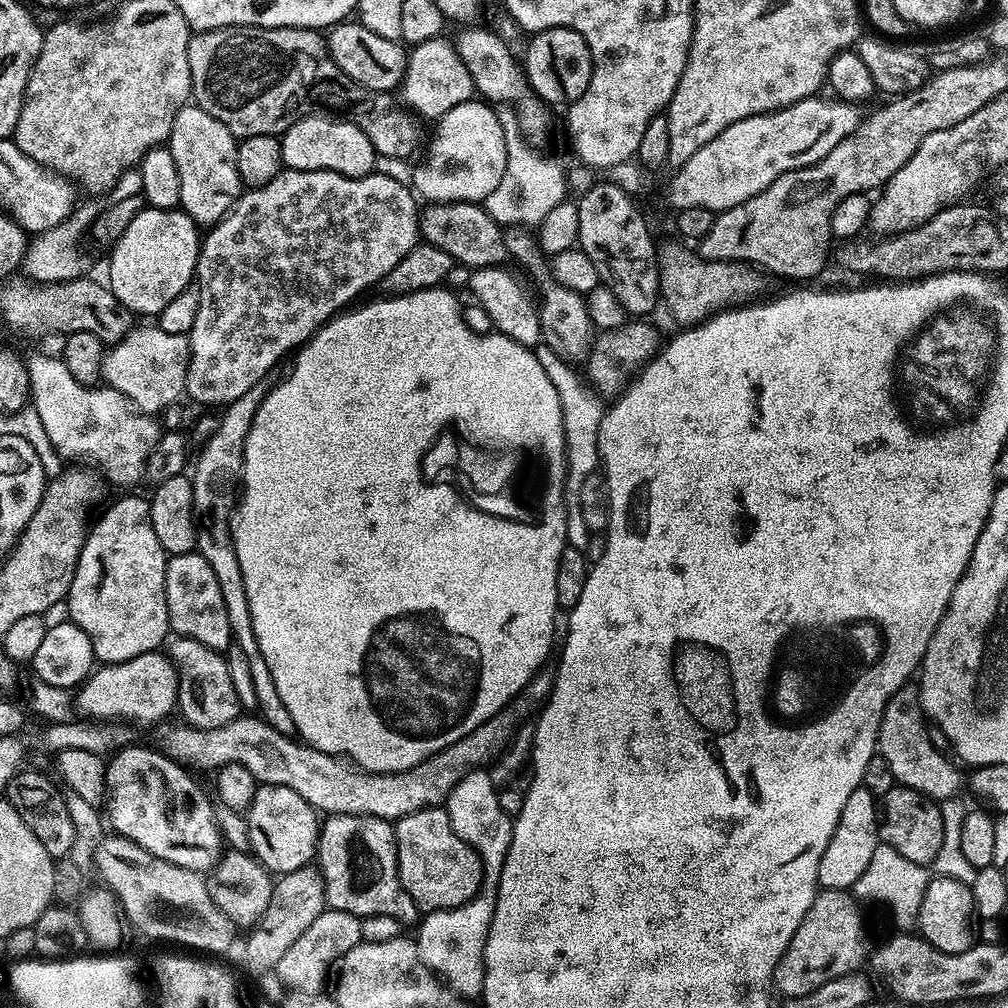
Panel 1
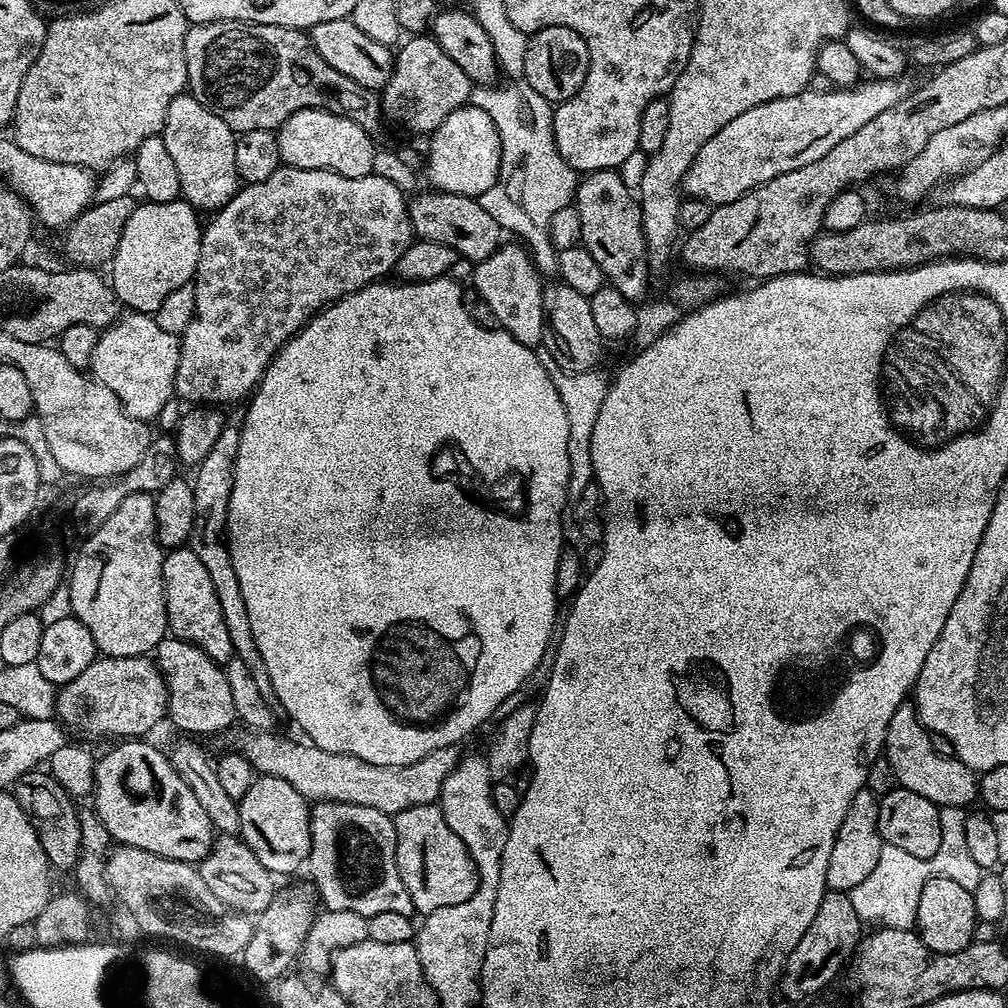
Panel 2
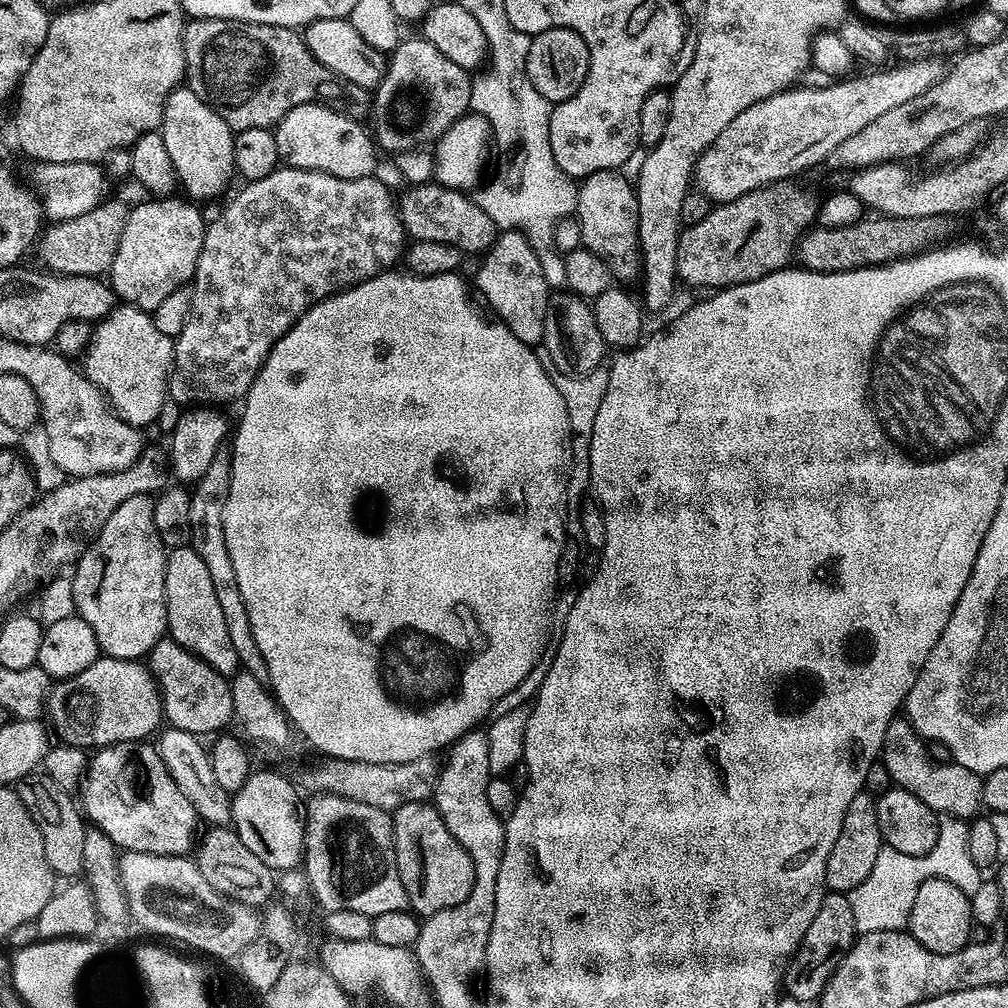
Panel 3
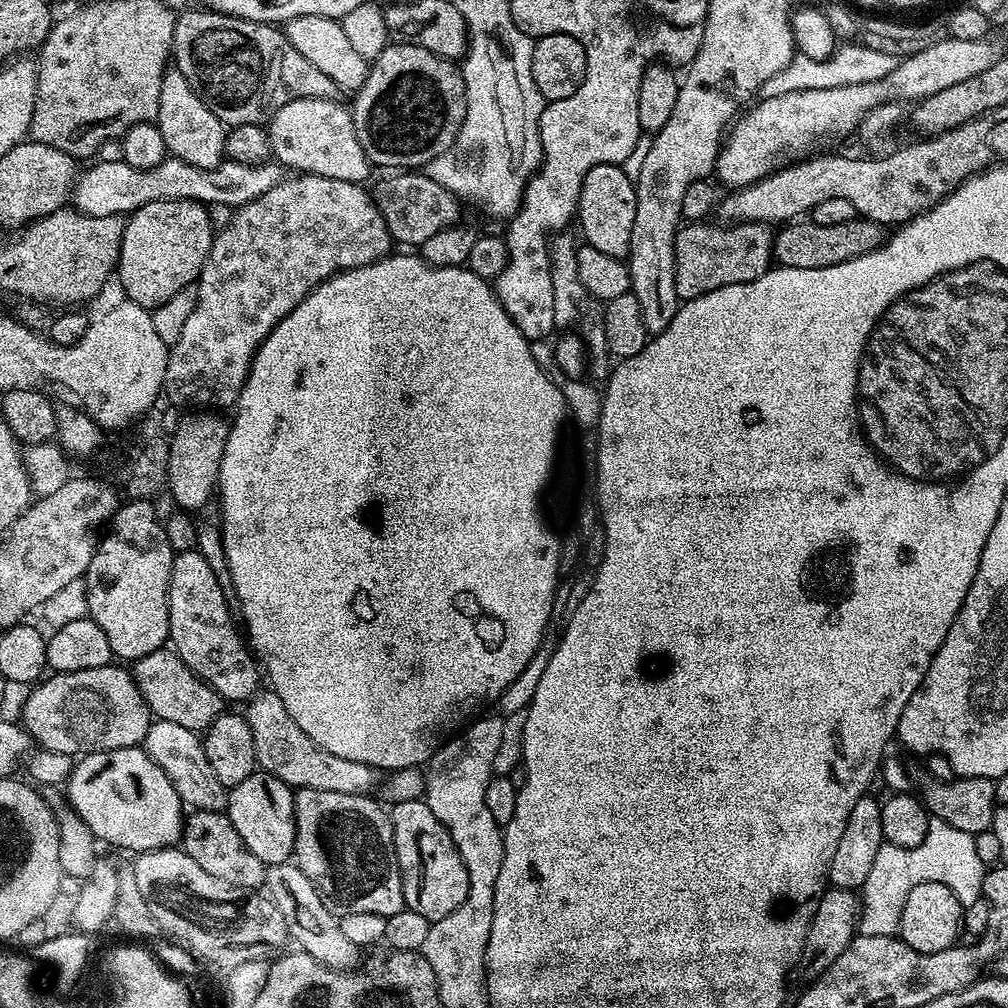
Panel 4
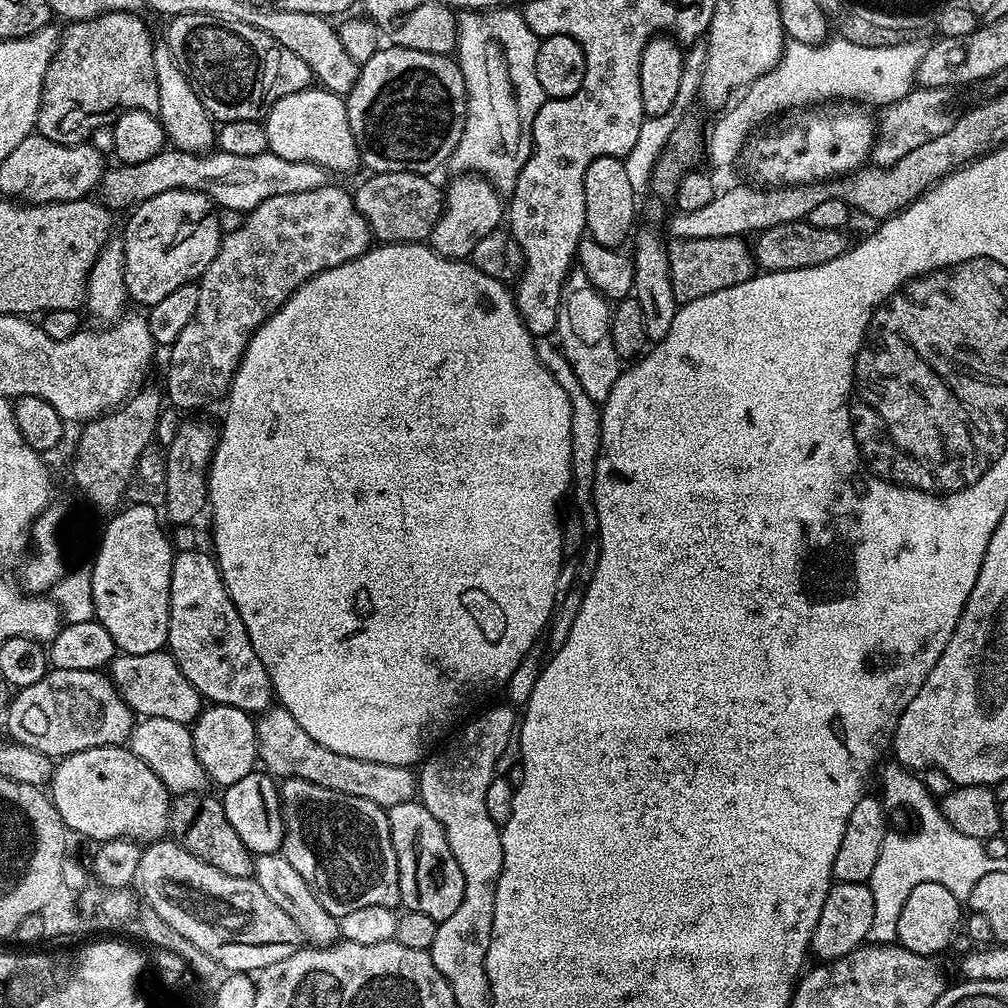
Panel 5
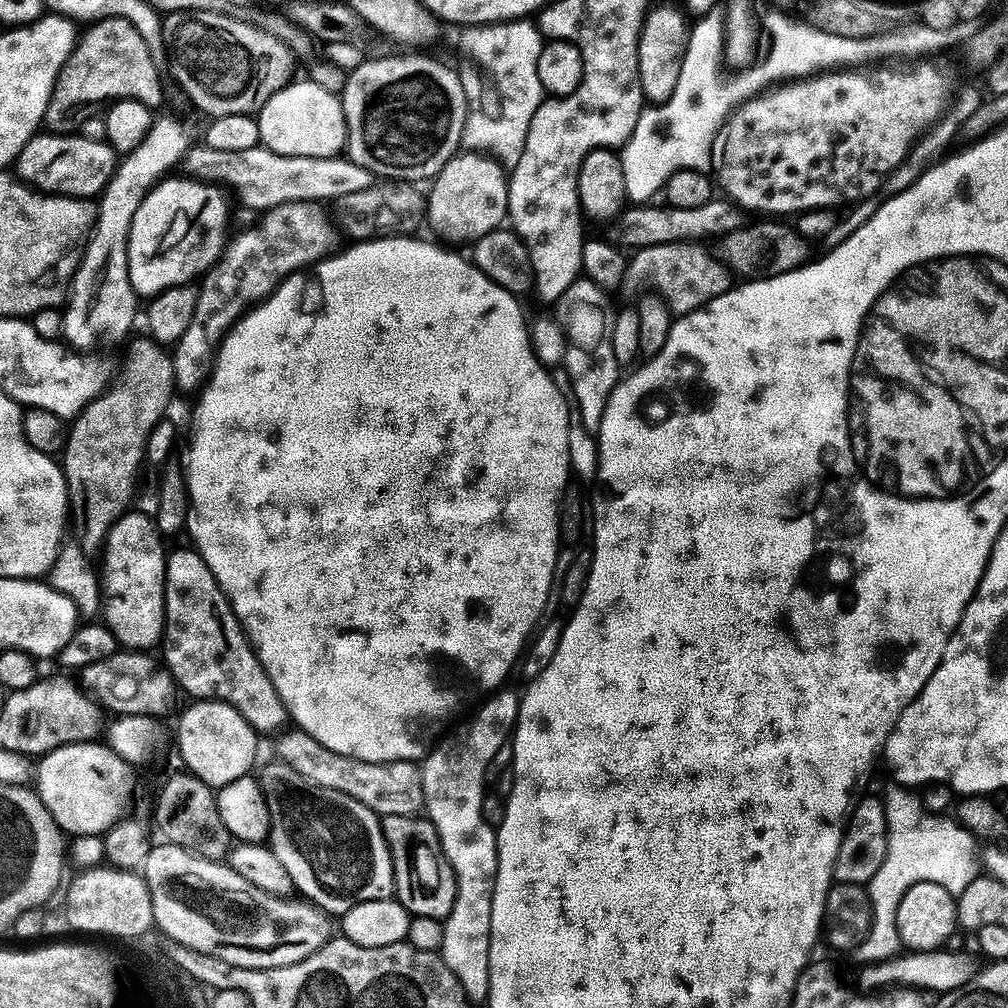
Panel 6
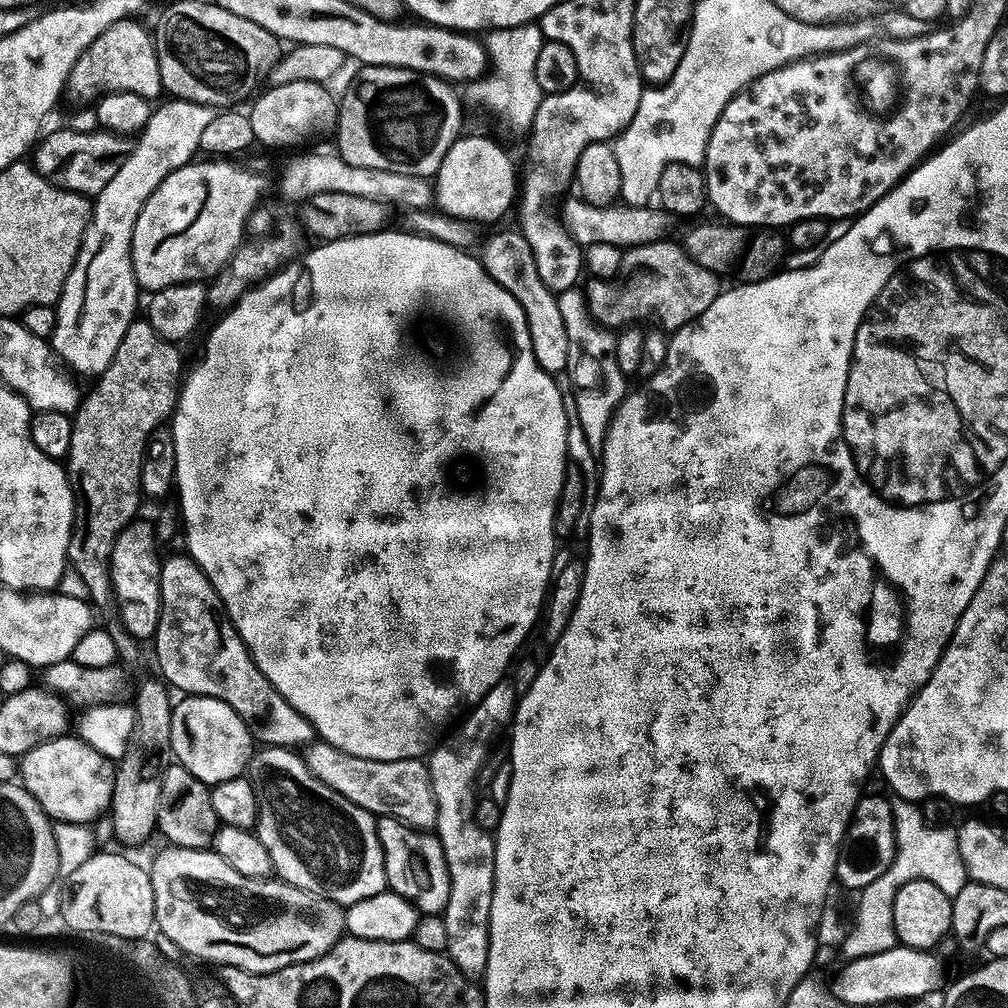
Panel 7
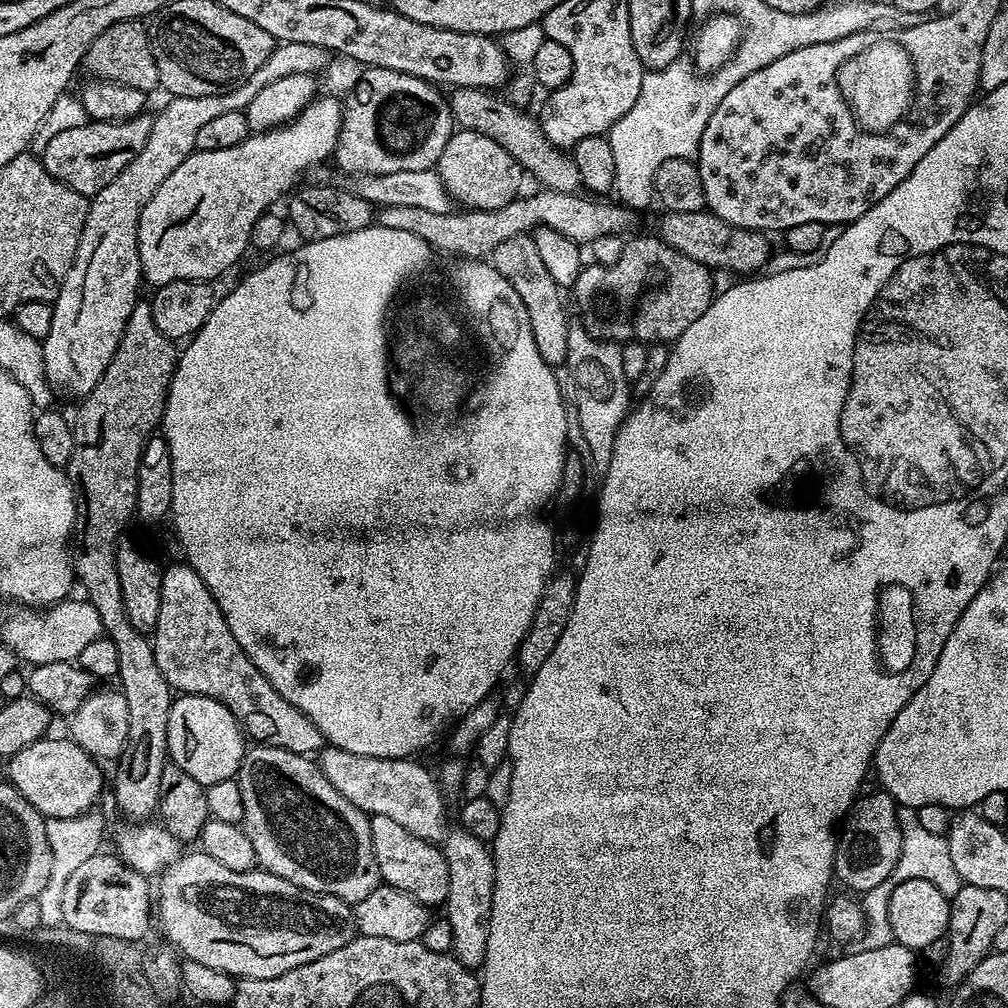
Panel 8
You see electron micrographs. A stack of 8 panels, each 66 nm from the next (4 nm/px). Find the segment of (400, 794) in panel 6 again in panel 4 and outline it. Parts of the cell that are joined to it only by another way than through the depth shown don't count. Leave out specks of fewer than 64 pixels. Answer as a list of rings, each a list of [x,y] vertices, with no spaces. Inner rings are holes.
[[[271,690],[257,691],[251,700],[247,701],[246,710],[243,709],[244,721],[250,726],[250,734],[254,734],[254,754],[256,763],[274,778],[286,782],[289,788],[299,790],[334,790],[338,794],[358,794],[363,796],[371,793],[377,787],[377,769],[362,762],[350,762],[350,758],[338,758],[338,754],[330,754],[282,706],[282,698]]]

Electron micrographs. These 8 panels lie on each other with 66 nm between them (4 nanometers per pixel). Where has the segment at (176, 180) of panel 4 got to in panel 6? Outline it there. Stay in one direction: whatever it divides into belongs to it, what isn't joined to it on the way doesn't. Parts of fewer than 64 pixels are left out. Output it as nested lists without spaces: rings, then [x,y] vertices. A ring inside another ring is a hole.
[[[207,146],[189,147],[182,161],[183,175],[194,180],[233,188],[248,208],[267,210],[286,202],[338,202],[354,190],[366,190],[374,182],[373,174],[343,155],[330,158],[302,158],[274,154],[274,150],[257,146],[250,150],[214,150]]]

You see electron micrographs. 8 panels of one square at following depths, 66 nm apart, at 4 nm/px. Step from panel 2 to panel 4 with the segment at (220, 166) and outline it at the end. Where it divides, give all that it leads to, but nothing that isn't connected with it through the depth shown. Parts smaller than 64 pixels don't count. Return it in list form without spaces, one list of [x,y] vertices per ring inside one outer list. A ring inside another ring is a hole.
[[[175,68],[165,71],[159,90],[156,125],[171,155],[199,169],[212,169],[225,159],[227,131],[220,119],[194,94],[185,75]]]

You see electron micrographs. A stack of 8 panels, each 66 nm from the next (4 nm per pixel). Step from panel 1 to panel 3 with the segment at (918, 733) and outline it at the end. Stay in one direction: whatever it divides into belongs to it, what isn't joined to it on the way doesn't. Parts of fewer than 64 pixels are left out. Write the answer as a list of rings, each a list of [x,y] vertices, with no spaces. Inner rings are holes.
[[[897,718],[887,727],[880,762],[886,766],[895,787],[914,794],[924,805],[930,806],[932,812],[966,822],[975,819],[983,809],[985,779],[955,762],[935,764],[929,758],[927,743],[917,735],[907,719]]]

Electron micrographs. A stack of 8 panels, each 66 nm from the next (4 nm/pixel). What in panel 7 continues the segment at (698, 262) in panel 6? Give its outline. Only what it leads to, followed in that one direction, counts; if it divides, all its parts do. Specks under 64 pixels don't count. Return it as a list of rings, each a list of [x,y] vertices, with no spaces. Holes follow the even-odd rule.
[[[665,238],[652,245],[627,249],[618,277],[620,285],[607,280],[591,281],[592,285],[586,288],[586,295],[588,308],[597,324],[616,330],[625,323],[624,318],[656,312],[657,318],[665,324],[665,329],[675,330],[696,320],[706,310],[706,306],[710,306],[710,302],[720,296],[721,277],[703,268],[683,246],[672,248],[670,241]]]

